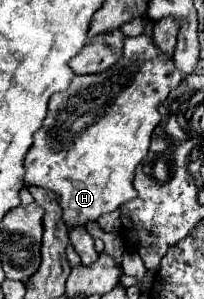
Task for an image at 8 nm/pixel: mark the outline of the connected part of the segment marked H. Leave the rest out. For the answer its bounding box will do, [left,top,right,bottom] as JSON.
[24,33,182,229]

